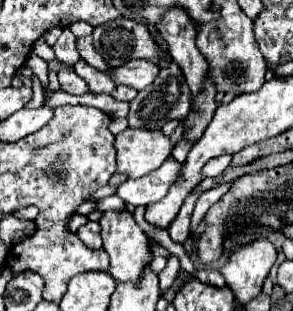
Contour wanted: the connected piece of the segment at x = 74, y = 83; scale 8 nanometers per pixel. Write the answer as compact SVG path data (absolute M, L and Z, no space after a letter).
M74 69L58 71L58 81L60 81L60 91L72 93L72 95L84 95L84 93L88 93L88 85L84 83L84 79L80 79L74 73Z

